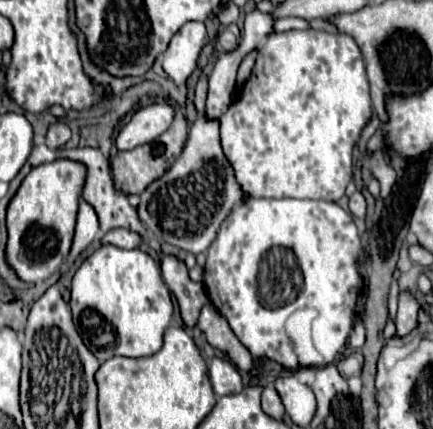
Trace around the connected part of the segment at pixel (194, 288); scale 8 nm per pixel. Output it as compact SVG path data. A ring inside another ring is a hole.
M170 254L160 256L160 272L164 276L166 286L176 296L182 320L188 328L192 328L198 322L198 314L202 306L208 302L208 294L204 284L192 282L188 276L186 264Z

